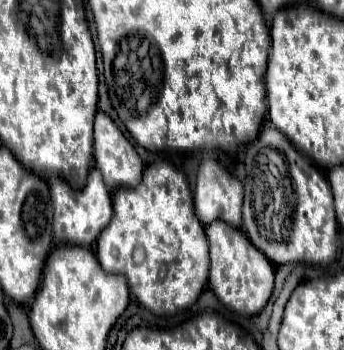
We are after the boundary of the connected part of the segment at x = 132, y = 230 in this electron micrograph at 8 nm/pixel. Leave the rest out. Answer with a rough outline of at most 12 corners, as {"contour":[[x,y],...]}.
{"contour":[[148,165],[112,193],[96,257],[156,315],[208,283],[186,175]]}

